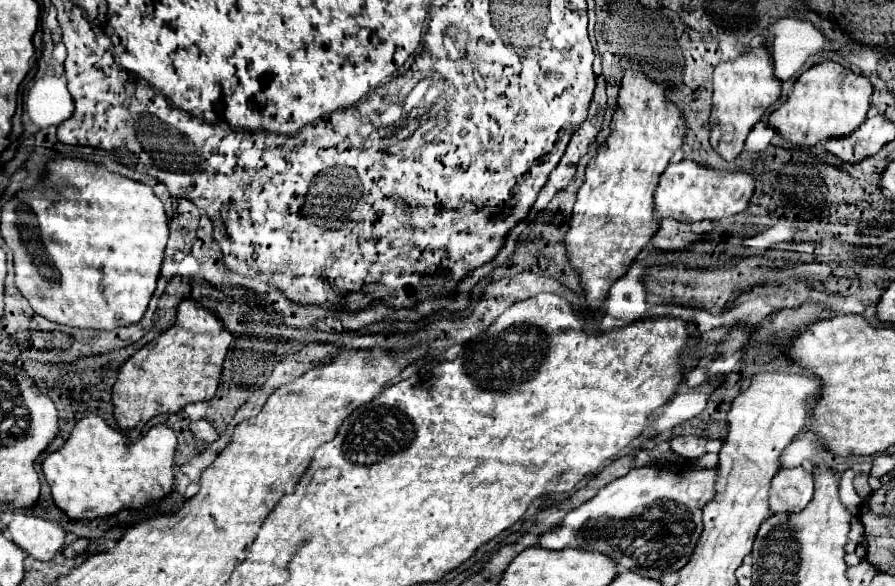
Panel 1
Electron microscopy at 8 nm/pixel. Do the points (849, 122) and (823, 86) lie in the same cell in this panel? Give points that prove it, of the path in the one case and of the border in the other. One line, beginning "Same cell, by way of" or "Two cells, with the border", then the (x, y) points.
Same cell, by way of (828, 112)

